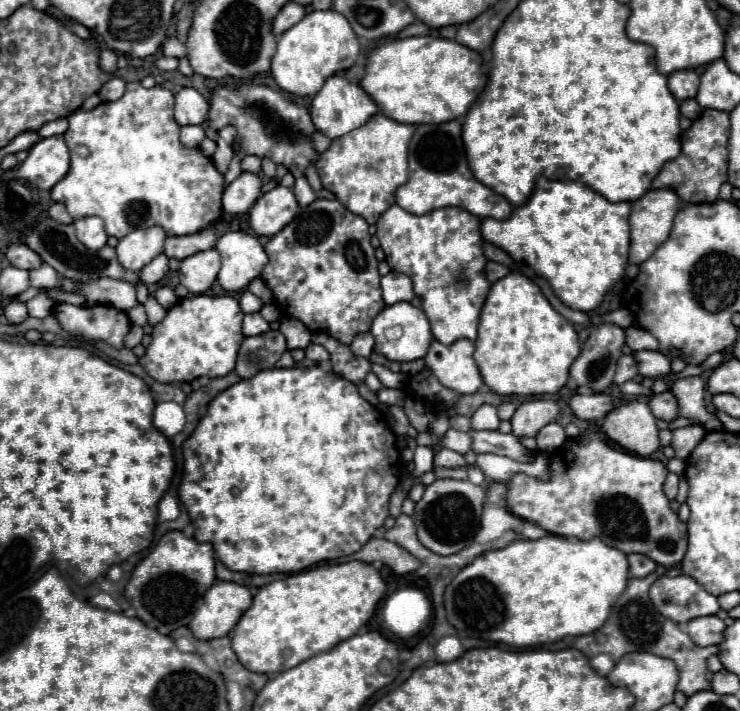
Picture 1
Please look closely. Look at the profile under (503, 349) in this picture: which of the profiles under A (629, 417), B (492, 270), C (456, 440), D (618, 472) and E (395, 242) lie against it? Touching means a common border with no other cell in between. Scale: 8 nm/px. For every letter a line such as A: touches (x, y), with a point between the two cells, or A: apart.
A: apart
B: touches (500, 277)
C: apart
D: apart
E: touches (480, 312)

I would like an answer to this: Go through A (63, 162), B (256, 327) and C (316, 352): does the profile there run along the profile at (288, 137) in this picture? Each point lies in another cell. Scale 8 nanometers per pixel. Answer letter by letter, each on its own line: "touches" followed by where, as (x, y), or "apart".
A: apart
B: apart
C: apart

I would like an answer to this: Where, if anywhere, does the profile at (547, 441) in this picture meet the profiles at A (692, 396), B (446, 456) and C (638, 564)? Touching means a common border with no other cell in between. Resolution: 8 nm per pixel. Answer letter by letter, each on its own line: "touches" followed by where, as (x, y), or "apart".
A: apart
B: apart
C: apart

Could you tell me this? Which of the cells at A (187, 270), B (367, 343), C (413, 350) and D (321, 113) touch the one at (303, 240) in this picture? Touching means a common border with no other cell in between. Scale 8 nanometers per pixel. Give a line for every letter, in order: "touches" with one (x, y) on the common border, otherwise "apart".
A: apart
B: touches (357, 334)
C: touches (374, 317)
D: apart

